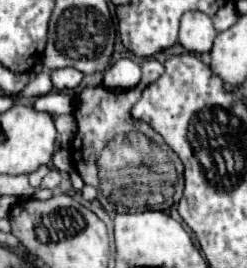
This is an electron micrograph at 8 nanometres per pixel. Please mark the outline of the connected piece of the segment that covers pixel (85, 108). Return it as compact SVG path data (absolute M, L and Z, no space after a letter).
M143 60L141 68L143 68L143 76L141 76L141 82L135 88L129 88L129 90L107 90L103 86L97 86L97 88L85 88L79 94L77 108L73 112L75 122L77 122L77 134L75 134L75 140L73 140L73 146L71 146L71 156L73 156L75 170L79 172L83 182L95 186L97 190L99 190L97 158L99 158L101 150L107 146L107 142L111 142L113 136L131 130L131 120L133 118L129 116L129 108L139 100L139 94L143 92L143 88L149 86L151 82L155 82L165 72L163 64L157 62L157 60Z

